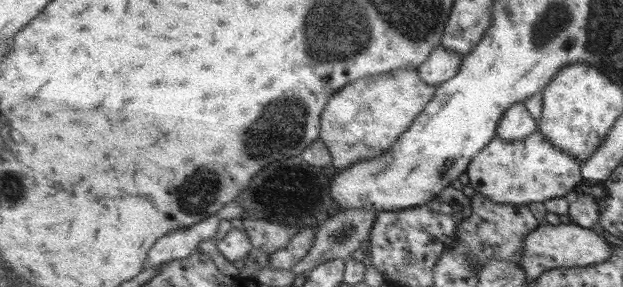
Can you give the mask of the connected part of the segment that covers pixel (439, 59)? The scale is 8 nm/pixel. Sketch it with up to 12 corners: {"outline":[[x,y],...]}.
{"outline":[[440,45],[417,68],[439,86],[458,74],[462,59]]}

